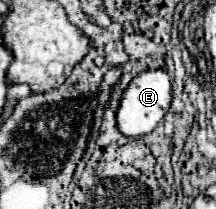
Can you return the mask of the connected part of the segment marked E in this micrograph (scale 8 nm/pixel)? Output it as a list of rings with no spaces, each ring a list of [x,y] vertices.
[[[154,69],[154,71],[144,71],[138,77],[132,79],[128,89],[124,91],[124,99],[120,103],[120,111],[116,115],[116,123],[122,135],[126,137],[140,137],[148,135],[168,113],[172,103],[172,83],[170,75],[166,69]]]

